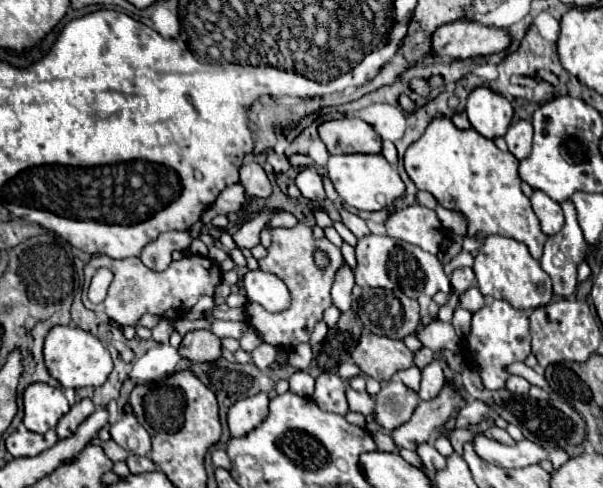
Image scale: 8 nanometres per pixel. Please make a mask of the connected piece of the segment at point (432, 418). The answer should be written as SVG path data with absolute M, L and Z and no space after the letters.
M444 385L440 395L432 401L420 401L404 425L390 431L390 437L396 449L410 449L416 451L418 445L430 441L430 437L444 425L444 421L462 405L462 399L456 391Z

